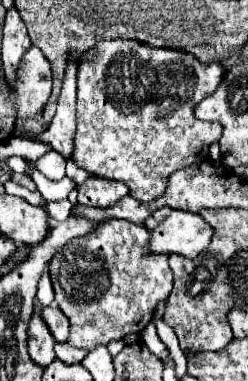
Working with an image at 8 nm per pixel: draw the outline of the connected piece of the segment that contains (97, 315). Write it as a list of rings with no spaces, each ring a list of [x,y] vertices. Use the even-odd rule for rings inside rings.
[[[110,219],[92,231],[86,237],[72,239],[58,251],[50,261],[50,279],[56,293],[56,303],[62,313],[70,319],[70,337],[72,347],[86,351],[96,349],[98,345],[108,345],[112,339],[122,339],[130,333],[142,333],[142,329],[152,319],[154,307],[160,299],[166,299],[172,291],[172,271],[166,255],[150,253],[146,249],[148,231],[144,225],[130,223],[126,219]]]

